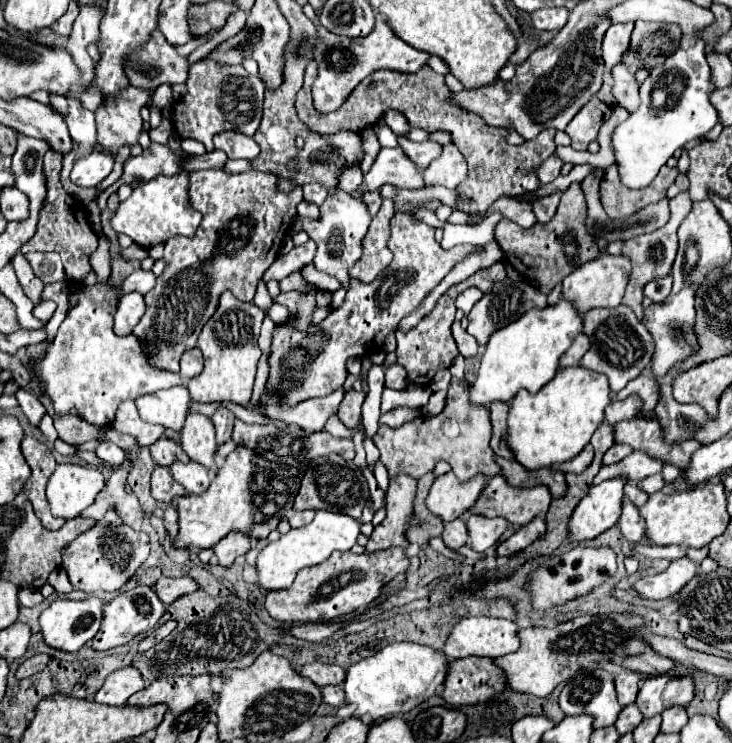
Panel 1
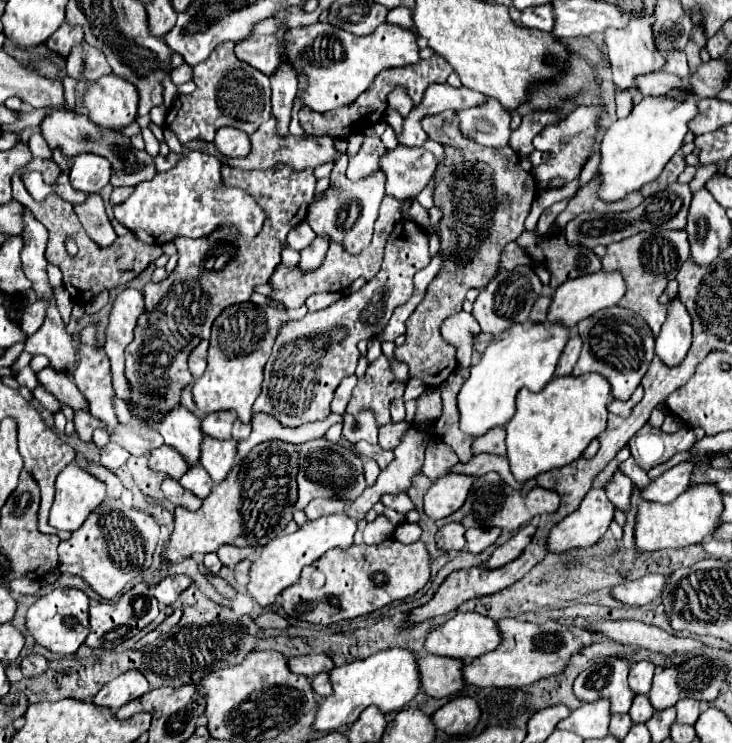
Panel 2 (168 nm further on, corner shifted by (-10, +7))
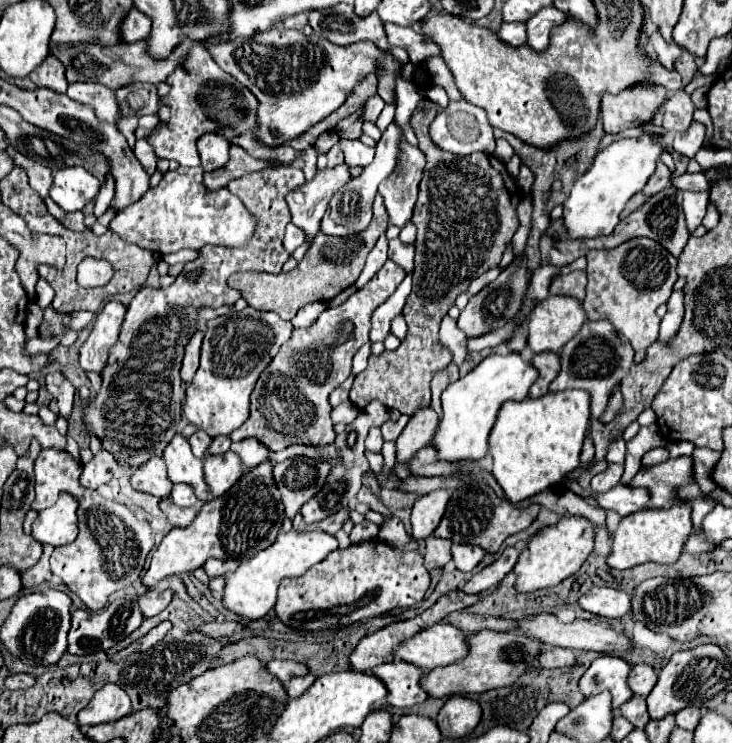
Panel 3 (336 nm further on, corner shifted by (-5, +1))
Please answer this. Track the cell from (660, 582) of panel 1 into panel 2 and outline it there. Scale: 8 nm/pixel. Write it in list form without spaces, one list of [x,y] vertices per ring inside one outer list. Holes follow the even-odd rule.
[[[644,575],[642,579],[628,581],[622,585],[616,585],[612,589],[612,597],[624,605],[648,605],[654,597],[660,595],[660,589],[664,589],[664,575]]]

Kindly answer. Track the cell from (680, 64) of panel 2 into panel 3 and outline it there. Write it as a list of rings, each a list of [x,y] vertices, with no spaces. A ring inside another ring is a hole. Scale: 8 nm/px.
[[[653,27],[653,31],[651,31],[651,33],[653,33],[653,35],[651,35],[651,45],[653,45],[655,53],[657,53],[659,63],[661,63],[663,67],[667,67],[669,71],[671,71],[671,69],[675,69],[675,61],[681,57],[683,49],[681,49],[679,45],[665,43],[665,41],[661,39],[661,35],[657,33],[657,29],[655,29],[655,27]]]

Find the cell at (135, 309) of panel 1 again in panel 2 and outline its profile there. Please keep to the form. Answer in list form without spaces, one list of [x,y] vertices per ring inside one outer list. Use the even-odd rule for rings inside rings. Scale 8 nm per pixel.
[[[124,289],[112,305],[110,323],[106,327],[106,339],[104,339],[104,351],[110,359],[112,369],[112,385],[114,393],[124,399],[128,397],[130,389],[124,377],[124,349],[134,337],[136,317],[144,311],[144,297],[140,291]]]

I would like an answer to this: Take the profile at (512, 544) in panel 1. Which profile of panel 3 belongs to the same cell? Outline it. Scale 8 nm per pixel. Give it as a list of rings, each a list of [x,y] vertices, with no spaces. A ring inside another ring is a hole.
[[[507,547],[499,559],[495,559],[491,565],[483,567],[477,575],[473,575],[467,585],[463,587],[465,593],[483,593],[483,591],[493,591],[499,587],[503,577],[513,569],[517,563],[519,549],[517,547]]]

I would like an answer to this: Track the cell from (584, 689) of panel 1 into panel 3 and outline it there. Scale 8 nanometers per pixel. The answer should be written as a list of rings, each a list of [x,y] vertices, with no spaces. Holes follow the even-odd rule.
[[[603,655],[591,663],[591,667],[585,671],[585,675],[579,681],[579,689],[585,697],[599,695],[603,691],[609,691],[613,697],[613,709],[619,709],[621,703],[633,697],[631,689],[627,687],[627,675],[631,671],[631,665],[613,655]]]

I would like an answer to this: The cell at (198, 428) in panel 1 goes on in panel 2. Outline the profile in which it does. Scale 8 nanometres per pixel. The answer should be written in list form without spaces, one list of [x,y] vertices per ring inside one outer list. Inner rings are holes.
[[[204,437],[200,465],[208,471],[214,483],[224,481],[234,463],[236,463],[236,441],[232,439],[212,441],[212,437]]]

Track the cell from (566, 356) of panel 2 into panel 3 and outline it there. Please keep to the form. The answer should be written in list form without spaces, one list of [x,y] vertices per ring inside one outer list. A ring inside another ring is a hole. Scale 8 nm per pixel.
[[[545,351],[545,353],[535,355],[531,361],[539,369],[539,379],[531,387],[529,397],[541,397],[541,395],[545,395],[549,391],[549,385],[555,379],[555,375],[559,375],[559,367],[561,367],[559,365],[559,353]]]

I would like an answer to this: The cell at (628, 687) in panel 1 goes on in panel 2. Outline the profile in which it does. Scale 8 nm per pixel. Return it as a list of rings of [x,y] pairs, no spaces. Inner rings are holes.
[[[640,661],[630,667],[628,683],[634,693],[648,693],[652,687],[652,677],[654,677],[654,665],[650,661]]]

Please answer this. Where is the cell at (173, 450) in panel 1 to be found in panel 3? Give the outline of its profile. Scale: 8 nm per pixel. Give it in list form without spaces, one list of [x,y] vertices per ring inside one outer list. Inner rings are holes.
[[[151,457],[147,463],[137,467],[131,477],[131,485],[137,491],[145,491],[161,499],[169,497],[173,487],[171,479],[167,479],[167,467],[161,457]]]

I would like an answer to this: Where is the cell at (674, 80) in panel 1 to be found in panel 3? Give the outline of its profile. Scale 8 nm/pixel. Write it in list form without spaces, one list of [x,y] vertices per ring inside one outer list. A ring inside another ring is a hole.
[[[643,133],[635,139],[617,139],[599,151],[593,159],[591,169],[579,177],[571,189],[569,199],[563,203],[563,219],[573,239],[611,235],[619,223],[619,213],[625,203],[639,193],[655,173],[657,161],[663,153],[663,141],[655,139],[655,133]]]

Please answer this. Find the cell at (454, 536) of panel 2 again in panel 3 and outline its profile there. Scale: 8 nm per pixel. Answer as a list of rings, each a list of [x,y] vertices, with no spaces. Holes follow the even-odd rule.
[[[429,535],[425,539],[427,547],[425,547],[425,567],[431,569],[441,569],[451,561],[451,541],[449,539],[439,539]]]

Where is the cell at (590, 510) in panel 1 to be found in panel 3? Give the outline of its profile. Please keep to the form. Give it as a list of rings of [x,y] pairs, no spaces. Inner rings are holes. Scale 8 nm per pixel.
[[[583,515],[563,517],[559,523],[535,533],[529,539],[527,547],[521,551],[513,567],[513,571],[517,573],[517,583],[515,583],[517,589],[529,593],[561,583],[563,579],[573,575],[589,557],[589,553],[593,551],[593,539],[595,539],[595,523],[591,523]]]

